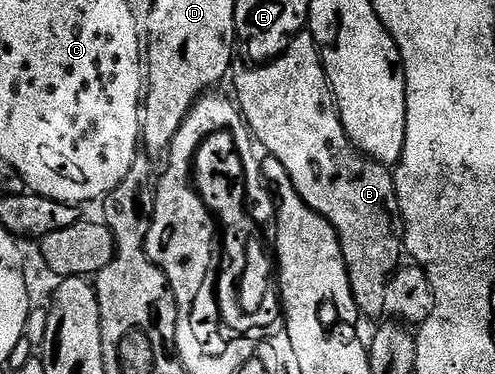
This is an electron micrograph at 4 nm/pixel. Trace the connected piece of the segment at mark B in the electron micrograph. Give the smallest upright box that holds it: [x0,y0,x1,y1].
[233,32,405,318]

